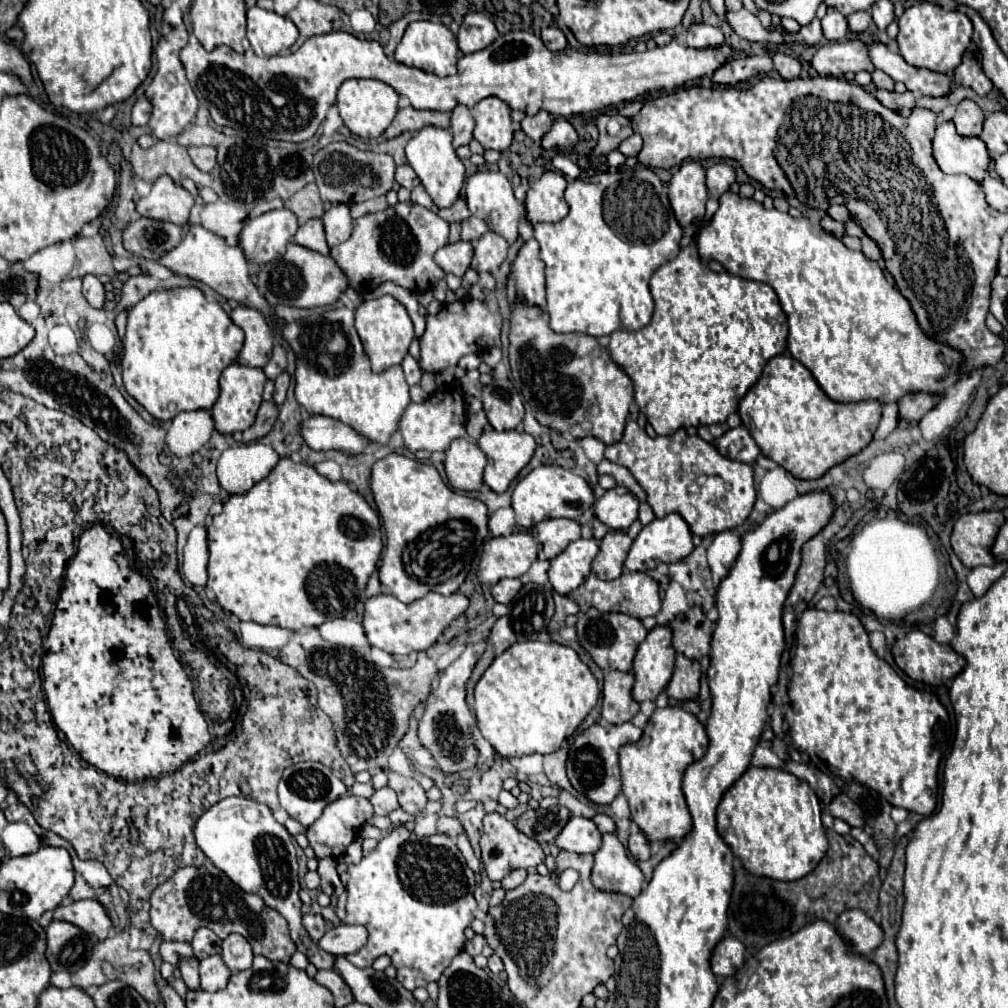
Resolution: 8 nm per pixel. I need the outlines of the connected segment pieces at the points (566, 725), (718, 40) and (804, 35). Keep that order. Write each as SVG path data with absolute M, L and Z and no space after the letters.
M517 642L507 648L493 664L485 670L481 680L475 684L473 710L477 716L477 728L491 742L497 754L503 758L519 758L527 754L553 754L559 750L577 726L585 720L591 708L599 700L599 686L591 670L579 660L577 652L557 642Z
M699 22L699 24L691 24L685 32L685 44L691 48L707 48L707 46L717 46L723 44L723 32L711 24Z
M815 18L811 24L807 26L801 26L799 32L795 34L789 34L789 32L783 32L783 38L785 38L785 44L805 44L805 46L817 46L823 38L823 32L821 32L821 22Z

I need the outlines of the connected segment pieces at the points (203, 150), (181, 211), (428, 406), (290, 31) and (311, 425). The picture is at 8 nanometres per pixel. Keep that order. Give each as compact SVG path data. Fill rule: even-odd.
M191 146L189 156L201 172L211 172L217 162L217 152L211 146Z
M161 176L153 184L151 192L139 200L137 212L145 218L185 224L193 204L193 196L183 186L175 184L171 176Z
M439 388L425 402L421 402L421 404L411 402L407 406L407 410L403 412L403 418L399 422L399 430L403 434L405 446L411 452L417 452L417 450L425 450L425 452L443 450L445 452L455 438L465 436L465 422L467 422L467 412L465 412L461 394L455 390L449 390L449 388Z
M257 6L247 10L247 38L257 56L277 56L281 50L291 48L297 36L297 26L289 18Z
M313 414L301 422L301 436L313 450L349 450L359 454L369 440L339 420Z

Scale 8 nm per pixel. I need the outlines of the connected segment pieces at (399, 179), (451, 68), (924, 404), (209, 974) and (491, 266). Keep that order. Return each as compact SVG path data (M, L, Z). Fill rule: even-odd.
M403 164L395 170L395 182L407 190L413 190L415 186L419 186L419 178L409 164Z
M411 22L405 30L403 40L399 42L397 50L395 50L395 60L413 68L419 68L423 72L435 74L435 76L451 76L457 72L457 36L443 24L435 24L435 22Z
M907 394L903 396L897 406L899 406L899 418L907 424L917 424L937 402L941 396L933 394Z
M211 956L211 958L205 958L201 960L199 964L199 976L201 976L201 988L207 990L207 992L217 992L217 990L223 990L229 976L231 976L231 970L223 964L221 956Z
M487 232L483 238L473 242L475 256L471 262L471 268L477 272L491 272L501 266L501 262L507 258L509 244L495 232Z

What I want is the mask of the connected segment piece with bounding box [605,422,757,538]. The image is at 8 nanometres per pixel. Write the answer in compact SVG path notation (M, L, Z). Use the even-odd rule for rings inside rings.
M627 422L623 438L605 448L605 458L629 468L633 478L647 492L647 504L657 518L671 512L681 514L695 536L711 536L741 526L755 504L753 468L749 464L723 458L713 444L699 436L689 436L683 428L671 436L649 438L637 422ZM703 478L703 484L695 482Z

